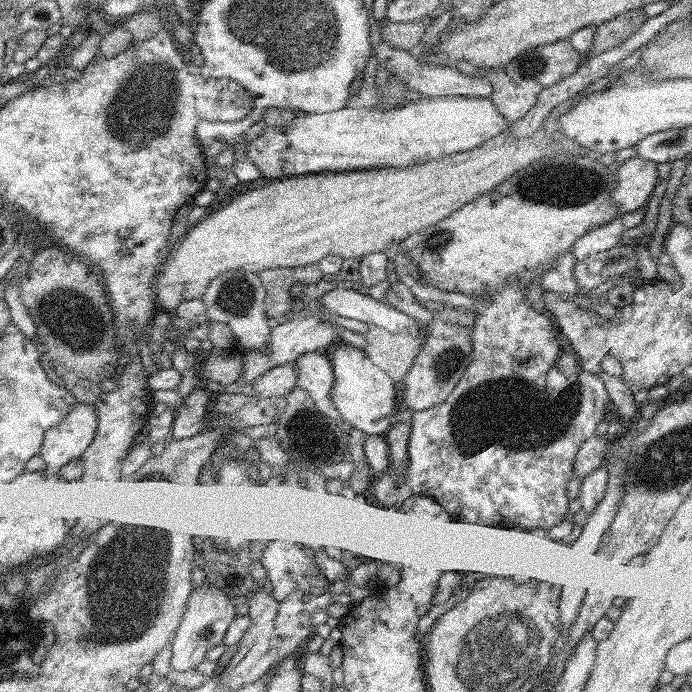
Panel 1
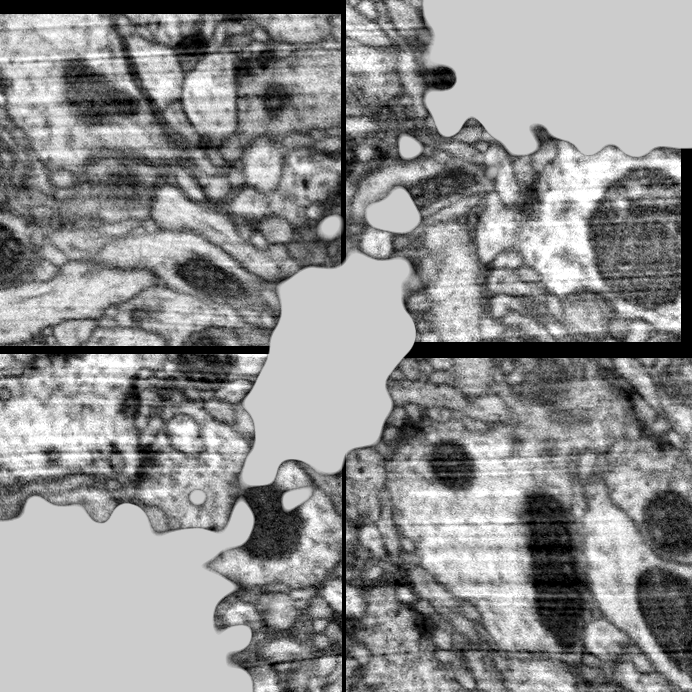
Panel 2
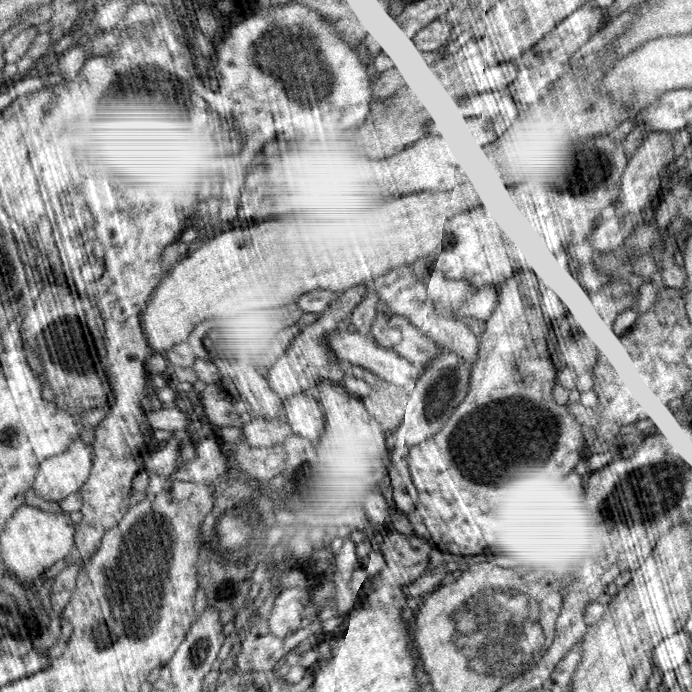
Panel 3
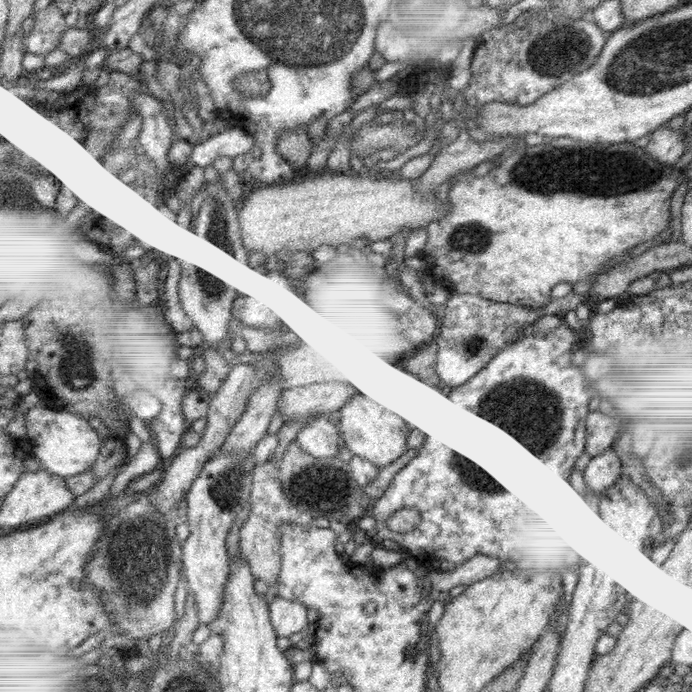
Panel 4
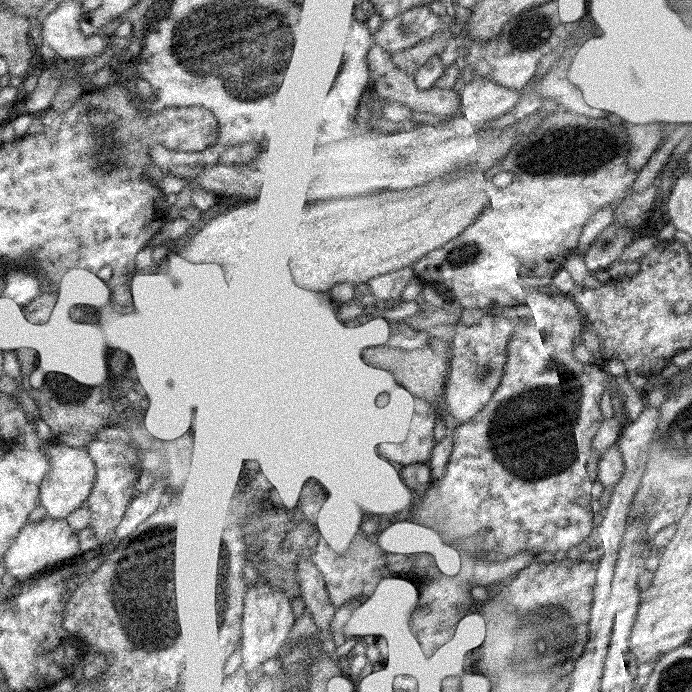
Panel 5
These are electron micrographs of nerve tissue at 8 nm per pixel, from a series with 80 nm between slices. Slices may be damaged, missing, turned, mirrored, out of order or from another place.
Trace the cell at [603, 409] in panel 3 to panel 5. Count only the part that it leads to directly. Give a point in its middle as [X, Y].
[635, 316]

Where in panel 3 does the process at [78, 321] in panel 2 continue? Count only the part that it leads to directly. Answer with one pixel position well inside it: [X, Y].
[284, 617]

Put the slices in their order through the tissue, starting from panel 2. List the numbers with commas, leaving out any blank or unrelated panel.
2, 4, 5, 1, 3

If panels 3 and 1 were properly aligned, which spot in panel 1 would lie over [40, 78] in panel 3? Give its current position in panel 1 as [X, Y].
[48, 79]

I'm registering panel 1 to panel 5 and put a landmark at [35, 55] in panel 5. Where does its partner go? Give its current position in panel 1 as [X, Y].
[89, 4]

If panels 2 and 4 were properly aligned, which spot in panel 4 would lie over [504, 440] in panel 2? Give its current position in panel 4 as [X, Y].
[451, 188]

